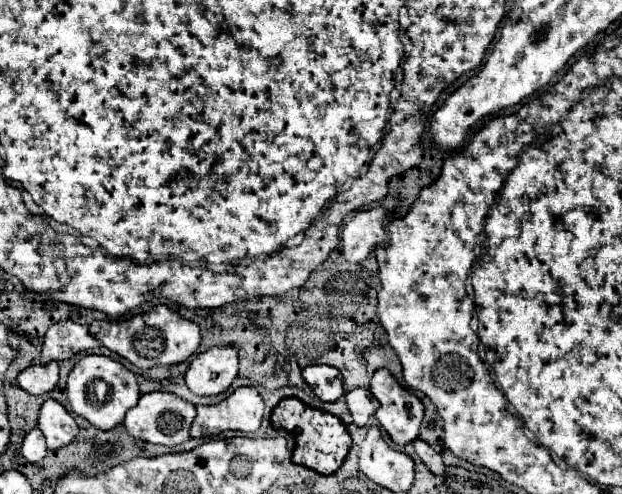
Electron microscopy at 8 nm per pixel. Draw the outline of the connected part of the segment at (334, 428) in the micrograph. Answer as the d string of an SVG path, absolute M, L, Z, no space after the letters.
M286 397L276 405L276 409L272 413L272 425L276 429L284 429L284 431L294 435L296 447L294 447L292 461L298 465L306 465L306 467L310 467L322 475L334 473L342 465L342 461L344 461L344 457L352 445L352 439L350 439L346 427L342 425L342 421L338 417L334 417L326 411L308 407L296 397Z

